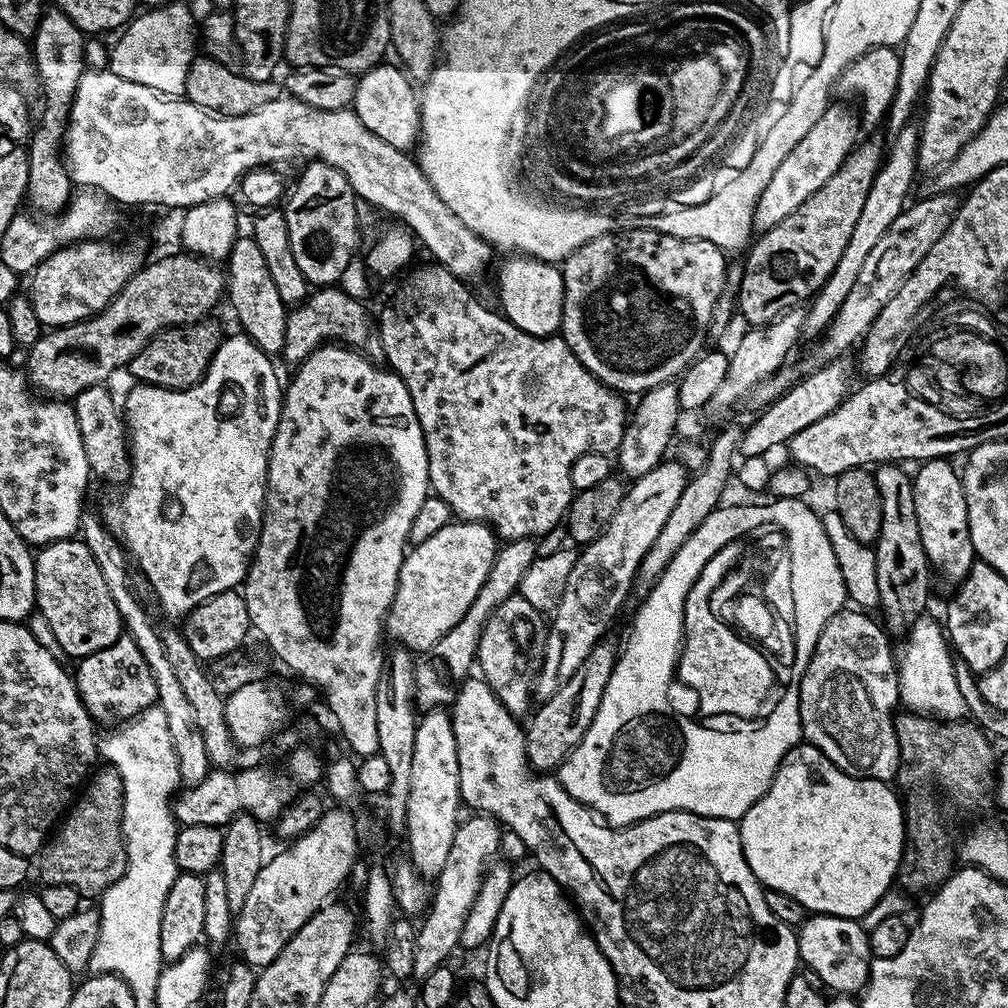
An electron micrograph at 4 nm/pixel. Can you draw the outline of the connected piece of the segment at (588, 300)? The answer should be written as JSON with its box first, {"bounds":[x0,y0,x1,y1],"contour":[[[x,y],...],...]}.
{"bounds":[562,229,725,394],"contour":[[[632,229],[629,232],[602,234],[590,242],[586,242],[580,249],[574,250],[562,264],[564,273],[564,323],[562,325],[562,339],[570,346],[572,353],[582,362],[582,366],[592,376],[597,376],[609,388],[617,393],[636,392],[643,394],[656,388],[659,384],[675,381],[684,369],[701,355],[705,347],[704,335],[712,324],[712,313],[716,311],[716,301],[721,299],[720,287],[724,284],[724,256],[725,249],[719,248],[714,242],[705,240],[687,240],[674,238],[670,234],[658,234],[650,229]]]}

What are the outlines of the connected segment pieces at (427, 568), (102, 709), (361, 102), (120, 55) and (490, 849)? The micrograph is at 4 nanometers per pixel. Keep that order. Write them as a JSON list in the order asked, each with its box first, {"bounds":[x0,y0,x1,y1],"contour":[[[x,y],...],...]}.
[{"bounds":[386,522,498,654],"contour":[[[449,522],[445,528],[438,530],[426,542],[415,545],[405,555],[404,565],[400,567],[400,577],[396,593],[392,599],[392,607],[386,617],[386,632],[396,640],[401,640],[405,649],[416,654],[427,652],[438,638],[445,636],[453,626],[466,614],[466,610],[474,602],[480,587],[490,574],[490,566],[496,557],[498,537],[486,524],[475,522]]]},{"bounds":[74,634,157,726],"contour":[[[126,634],[94,654],[79,657],[77,664],[80,665],[76,672],[74,668],[76,689],[93,721],[116,726],[157,703],[154,674],[150,674],[146,658],[142,658],[138,646],[134,646],[134,638]]]},{"bounds":[352,62,421,150],"contour":[[[381,62],[375,68],[369,68],[357,79],[352,108],[366,130],[378,134],[378,138],[382,138],[382,142],[390,142],[390,146],[408,150],[421,135],[420,100],[417,89],[416,92],[412,89],[413,81],[403,67],[388,63]]]},{"bounds":[108,2,198,96],"contour":[[[164,2],[159,7],[149,7],[141,11],[116,38],[116,45],[113,43],[110,48],[108,68],[118,74],[118,78],[138,82],[138,86],[150,86],[150,90],[164,96],[184,96],[186,74],[198,56],[198,21],[187,3]]]},{"bounds":[413,815,502,978],"contour":[[[469,815],[469,820],[457,823],[454,842],[450,842],[450,851],[442,865],[438,877],[440,889],[432,896],[432,909],[428,917],[416,928],[416,945],[414,946],[413,977],[423,978],[434,969],[441,967],[444,960],[455,948],[461,947],[460,935],[466,922],[466,914],[478,896],[480,883],[484,880],[492,855],[500,848],[502,828],[497,821],[483,815]]]}]

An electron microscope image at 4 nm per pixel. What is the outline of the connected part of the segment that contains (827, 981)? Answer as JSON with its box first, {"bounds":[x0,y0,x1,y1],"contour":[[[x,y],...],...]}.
{"bounds":[796,915,873,994],"contour":[[[809,915],[799,925],[796,932],[796,945],[800,951],[800,964],[808,967],[807,971],[825,989],[833,988],[831,991],[836,994],[863,993],[864,986],[868,982],[868,965],[873,959],[873,954],[869,948],[869,933],[861,927],[859,919]]]}

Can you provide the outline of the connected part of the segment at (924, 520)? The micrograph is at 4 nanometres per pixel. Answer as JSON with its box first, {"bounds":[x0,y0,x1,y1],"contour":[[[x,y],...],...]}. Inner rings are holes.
{"bounds":[912,459,974,586],"contour":[[[947,459],[926,460],[914,472],[912,493],[914,494],[914,514],[922,538],[922,546],[928,555],[931,571],[949,580],[952,586],[965,580],[974,563],[974,553],[968,529],[968,507],[964,497],[961,477],[951,468]]]}

